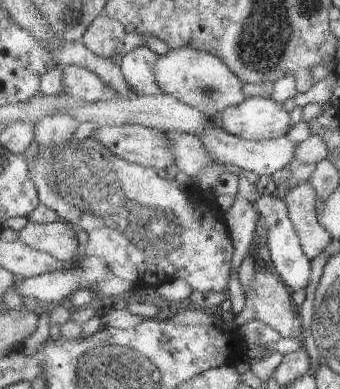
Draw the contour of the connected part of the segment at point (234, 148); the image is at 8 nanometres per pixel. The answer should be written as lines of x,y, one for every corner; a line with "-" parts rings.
219,123
216,126
211,124
207,131
199,137
218,163
225,163
234,169
254,171
264,177
274,176
276,172
284,170
292,160
297,159
299,147
299,144
287,136
279,139
266,139
265,141
251,141
228,132

